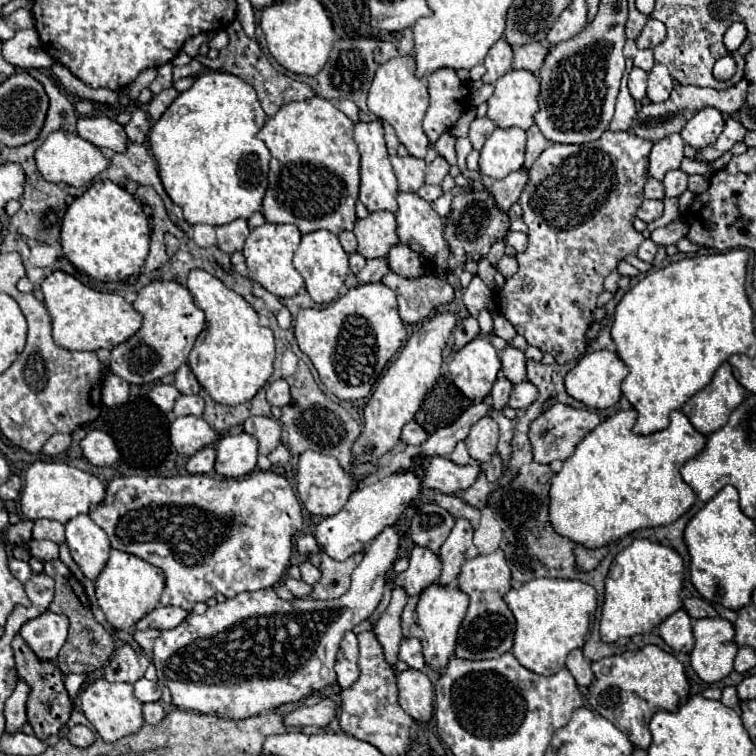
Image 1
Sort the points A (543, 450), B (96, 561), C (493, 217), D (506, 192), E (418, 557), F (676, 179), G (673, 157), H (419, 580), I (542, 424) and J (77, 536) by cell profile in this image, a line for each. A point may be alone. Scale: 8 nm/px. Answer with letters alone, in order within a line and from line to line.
A I
B J
C
D
E H
F
G

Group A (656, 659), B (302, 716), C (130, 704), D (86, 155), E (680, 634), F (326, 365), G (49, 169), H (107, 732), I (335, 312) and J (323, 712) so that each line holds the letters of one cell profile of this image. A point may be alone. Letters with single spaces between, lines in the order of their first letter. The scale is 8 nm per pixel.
A
B J
C H
D G
E
F I

